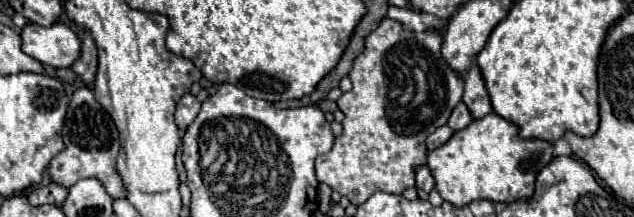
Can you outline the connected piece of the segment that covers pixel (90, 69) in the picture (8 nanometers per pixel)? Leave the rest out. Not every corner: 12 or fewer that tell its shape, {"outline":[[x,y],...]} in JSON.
{"outline":[[82,36],[82,56],[72,70],[88,86],[98,70],[96,44]]}

